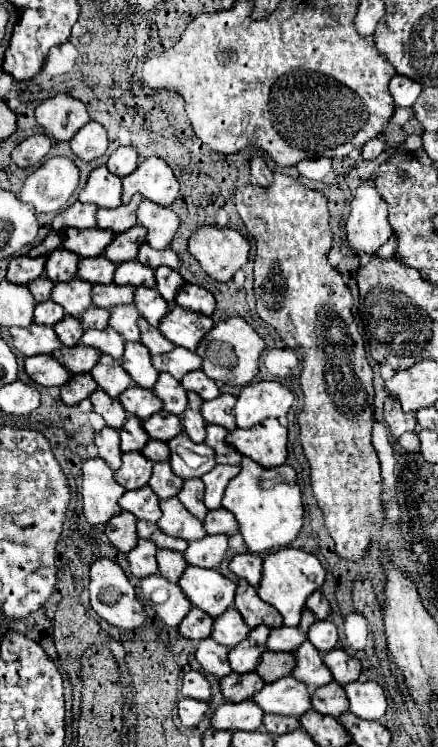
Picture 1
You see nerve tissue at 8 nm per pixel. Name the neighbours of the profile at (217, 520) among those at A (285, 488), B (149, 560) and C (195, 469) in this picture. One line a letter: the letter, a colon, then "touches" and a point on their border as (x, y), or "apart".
A: touches (233, 516)
B: apart
C: apart

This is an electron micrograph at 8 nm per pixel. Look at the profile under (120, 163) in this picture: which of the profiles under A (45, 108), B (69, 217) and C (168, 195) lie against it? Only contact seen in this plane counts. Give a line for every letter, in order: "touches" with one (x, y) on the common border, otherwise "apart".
A: apart
B: apart
C: touches (133, 171)

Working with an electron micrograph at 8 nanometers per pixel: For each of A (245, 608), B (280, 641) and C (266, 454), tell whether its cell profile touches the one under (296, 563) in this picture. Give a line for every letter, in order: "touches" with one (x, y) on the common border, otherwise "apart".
A: touches (270, 604)
B: touches (297, 623)
C: apart

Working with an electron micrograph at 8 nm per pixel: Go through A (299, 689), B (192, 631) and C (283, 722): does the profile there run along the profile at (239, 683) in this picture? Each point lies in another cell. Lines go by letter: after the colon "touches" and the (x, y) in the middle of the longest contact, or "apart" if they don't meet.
A: touches (259, 691)
B: apart
C: apart

